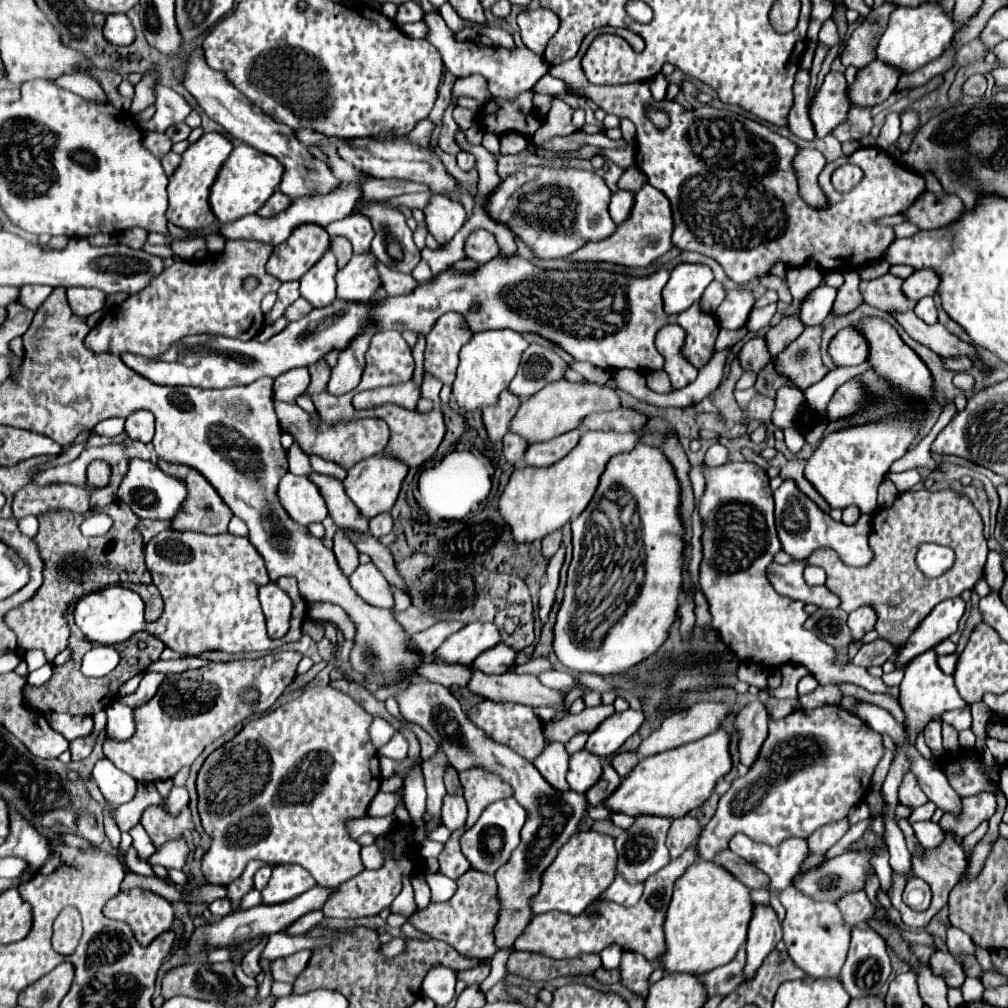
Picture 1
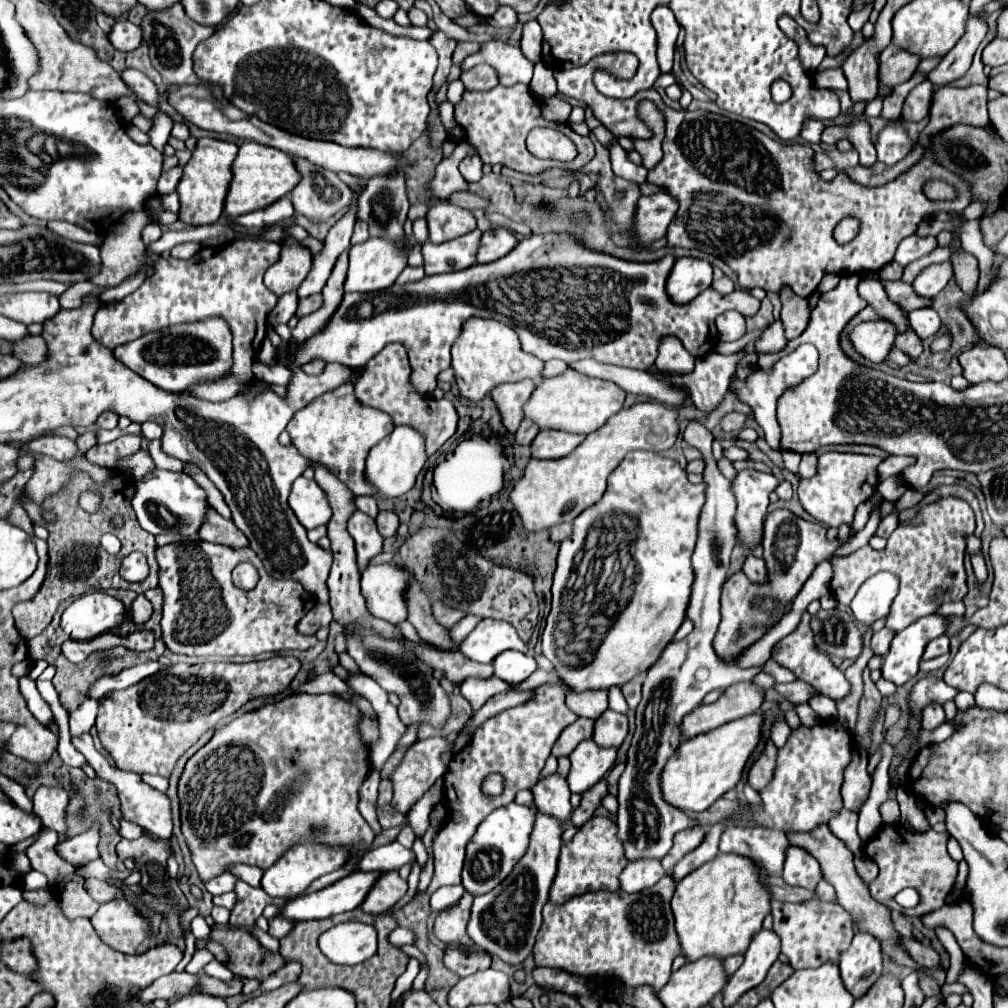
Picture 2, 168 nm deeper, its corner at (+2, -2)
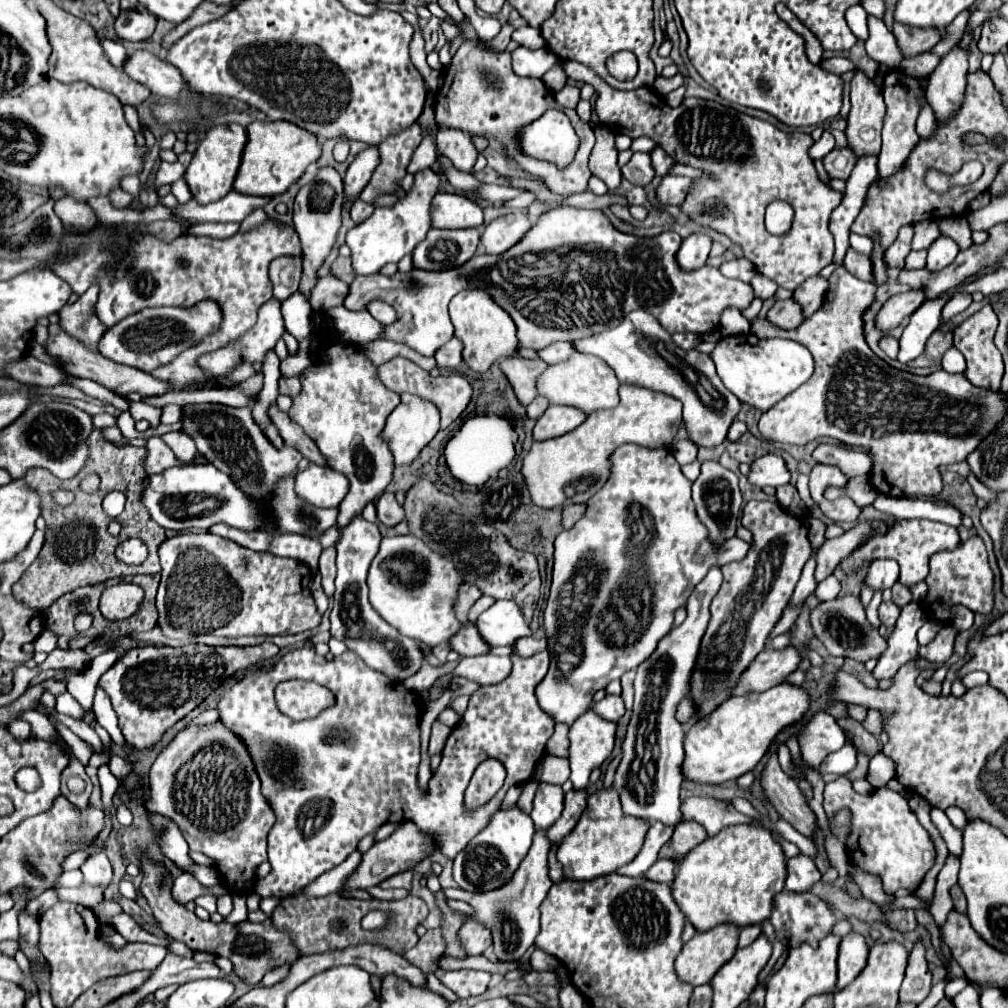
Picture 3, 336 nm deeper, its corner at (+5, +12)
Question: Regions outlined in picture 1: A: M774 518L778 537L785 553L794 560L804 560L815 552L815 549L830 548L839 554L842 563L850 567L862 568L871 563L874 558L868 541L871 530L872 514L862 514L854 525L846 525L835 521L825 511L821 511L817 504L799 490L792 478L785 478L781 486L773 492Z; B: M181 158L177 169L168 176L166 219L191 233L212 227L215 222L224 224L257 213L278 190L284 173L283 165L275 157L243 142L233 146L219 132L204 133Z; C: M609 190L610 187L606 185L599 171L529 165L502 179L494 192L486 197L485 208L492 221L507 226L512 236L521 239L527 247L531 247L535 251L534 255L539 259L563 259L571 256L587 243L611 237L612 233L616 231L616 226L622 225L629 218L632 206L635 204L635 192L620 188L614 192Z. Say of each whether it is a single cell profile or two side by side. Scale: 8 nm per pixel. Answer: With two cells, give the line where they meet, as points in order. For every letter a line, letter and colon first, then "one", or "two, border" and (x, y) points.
A: one
B: two, border (234, 146), (209, 187), (208, 205), (216, 221)
C: two, border (612, 192), (607, 210), (615, 226)

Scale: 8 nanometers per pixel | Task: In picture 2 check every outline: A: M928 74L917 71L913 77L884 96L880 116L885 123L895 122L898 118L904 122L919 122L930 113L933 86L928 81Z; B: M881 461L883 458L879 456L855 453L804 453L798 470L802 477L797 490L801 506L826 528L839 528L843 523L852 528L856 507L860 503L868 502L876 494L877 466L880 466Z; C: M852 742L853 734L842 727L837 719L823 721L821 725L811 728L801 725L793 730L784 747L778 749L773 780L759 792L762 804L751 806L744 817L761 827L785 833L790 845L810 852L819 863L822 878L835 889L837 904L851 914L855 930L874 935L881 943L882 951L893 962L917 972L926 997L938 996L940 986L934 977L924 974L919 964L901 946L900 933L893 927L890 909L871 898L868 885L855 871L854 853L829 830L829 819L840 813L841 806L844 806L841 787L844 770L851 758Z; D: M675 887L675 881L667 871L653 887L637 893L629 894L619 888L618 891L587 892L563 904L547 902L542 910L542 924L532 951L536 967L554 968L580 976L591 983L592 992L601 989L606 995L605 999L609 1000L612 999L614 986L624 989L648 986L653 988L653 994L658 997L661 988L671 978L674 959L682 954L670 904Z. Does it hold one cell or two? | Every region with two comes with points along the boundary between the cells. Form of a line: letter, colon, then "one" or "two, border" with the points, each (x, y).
A: two, border (926, 79), (908, 92), (901, 107), (900, 117)
B: two, border (818, 454), (816, 473), (808, 478), (802, 478)
C: two, border (827, 824), (820, 824), (811, 830), (803, 832), (796, 831), (786, 834)
D: one

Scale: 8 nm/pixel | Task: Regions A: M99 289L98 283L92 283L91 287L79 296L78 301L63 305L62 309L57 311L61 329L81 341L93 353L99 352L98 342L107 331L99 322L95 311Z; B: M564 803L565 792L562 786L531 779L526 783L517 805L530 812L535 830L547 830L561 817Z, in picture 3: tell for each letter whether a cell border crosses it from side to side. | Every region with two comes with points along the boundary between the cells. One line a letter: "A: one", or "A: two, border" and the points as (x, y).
A: one
B: two, border (539, 782), (535, 789), (530, 812)

